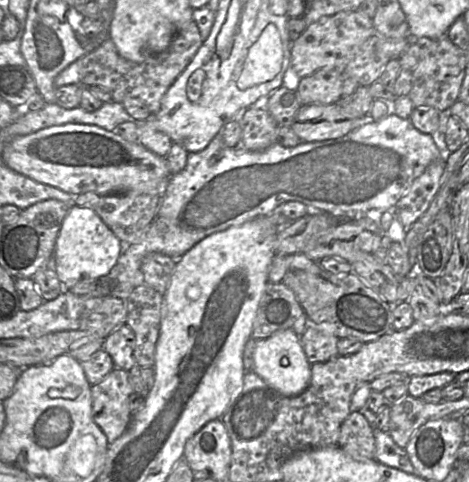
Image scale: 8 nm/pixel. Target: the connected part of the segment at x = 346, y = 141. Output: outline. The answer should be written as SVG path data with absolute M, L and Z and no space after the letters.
M393 112L378 121L367 119L366 123L361 125L356 130L353 130L348 134L336 139L316 142L303 142L295 147L283 147L276 142L264 151L260 152L248 151L243 149L241 146L236 146L234 148L227 147L223 142L221 129L203 151L198 153L188 153L188 159L185 168L178 174L170 177L166 190L161 197L157 214L144 237L138 243L123 245L122 254L120 255L116 265L107 275L107 279L111 281L110 296L126 300L136 287L144 284L141 264L144 257L148 254L162 253L171 257L172 259L179 259L204 238L214 233L224 231L230 227L242 225L243 223L253 220L257 217L266 217L273 213L280 205L289 201L302 202L308 206L311 211L324 211L334 216L336 219L355 220L365 216L370 209L388 210L389 208L395 206L397 202L408 192L414 180L425 171L429 164L442 157L443 154L435 144L432 135L421 133L413 126L409 118L400 118Z

